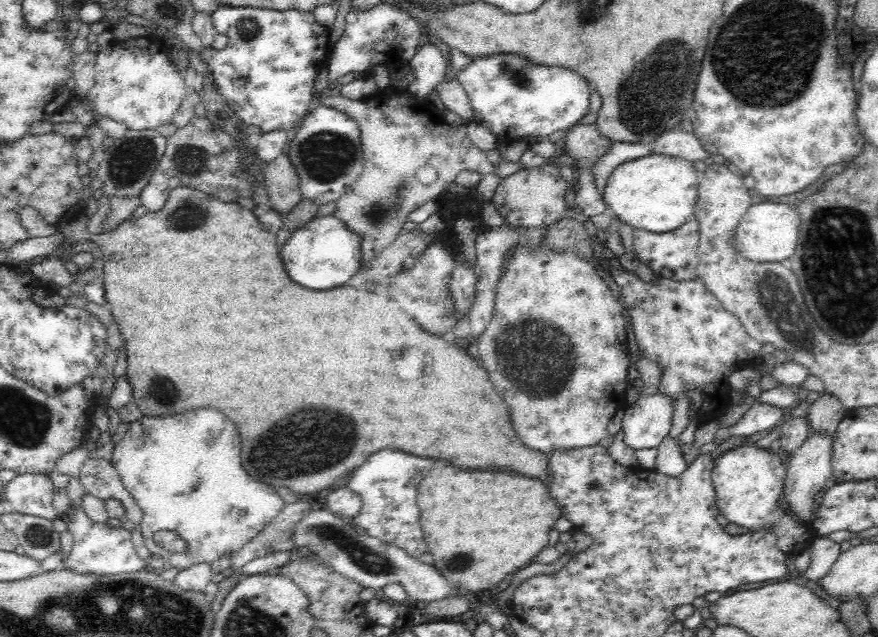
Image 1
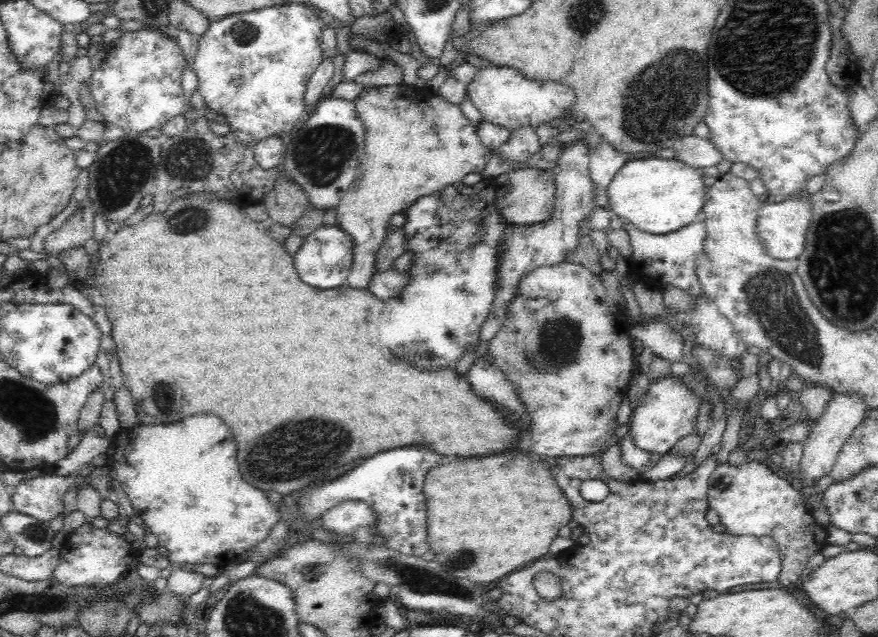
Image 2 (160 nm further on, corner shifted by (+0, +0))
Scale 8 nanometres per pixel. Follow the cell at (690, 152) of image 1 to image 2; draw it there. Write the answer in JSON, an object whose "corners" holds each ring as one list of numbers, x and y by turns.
{"corners":[[695,134,682,140,682,148,678,148,676,156,679,161,698,167,701,171,716,166,723,159,722,153,711,140]]}

